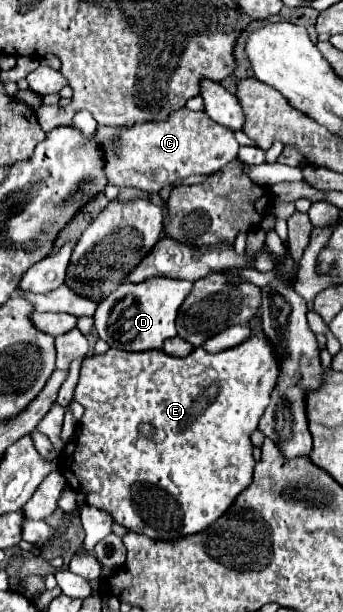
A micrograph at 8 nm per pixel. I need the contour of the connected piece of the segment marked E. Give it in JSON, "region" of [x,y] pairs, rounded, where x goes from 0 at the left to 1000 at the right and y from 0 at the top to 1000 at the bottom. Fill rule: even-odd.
{"region":[[[738,544],[708,564],[691,564],[685,570],[662,570],[644,577],[609,577],[592,567],[563,570],[545,583],[499,583],[475,574],[417,574],[417,577],[382,577],[382,574],[347,574],[318,570],[300,580],[248,583],[230,609],[230,623],[219,632],[219,655],[248,665],[242,681],[224,688],[224,704],[207,714],[207,721],[190,727],[178,747],[172,747],[172,770],[195,783],[195,792],[230,806],[248,806],[248,822],[271,825],[306,838],[324,842],[324,848],[359,861],[370,861],[388,871],[417,871],[440,881],[499,884],[528,874],[557,874],[580,864],[603,864],[615,851],[633,851],[673,819],[732,789],[732,773],[743,763],[738,750],[738,724],[726,711],[755,694],[755,678],[767,678],[767,668],[778,665],[778,655],[790,652],[790,636],[802,632],[802,616],[813,613],[813,603],[802,603],[802,583],[790,583],[790,564],[778,564],[778,554],[767,544]]]}

